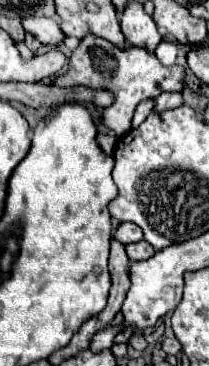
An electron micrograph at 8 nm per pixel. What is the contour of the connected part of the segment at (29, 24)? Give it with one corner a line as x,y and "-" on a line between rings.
24,18
22,20
24,30
38,38
44,46
50,48
60,48
64,44
64,32
52,18

